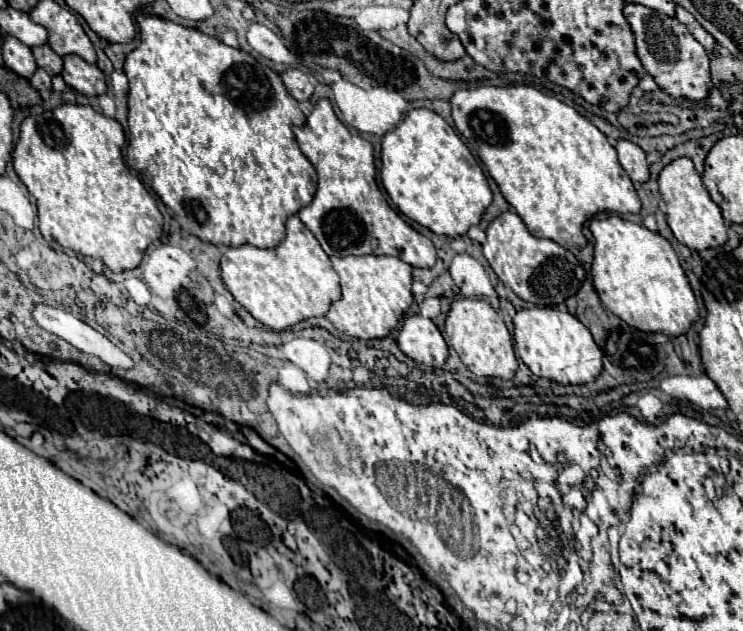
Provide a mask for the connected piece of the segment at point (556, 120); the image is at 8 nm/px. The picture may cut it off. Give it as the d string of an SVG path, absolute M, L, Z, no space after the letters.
M478 86L468 90L458 90L450 98L452 118L458 132L476 150L490 176L496 180L504 198L518 210L518 216L528 226L530 234L538 238L550 238L578 254L588 240L582 232L586 220L598 212L614 214L638 214L642 202L634 190L634 184L626 170L620 166L616 148L608 138L584 116L580 116L572 106L560 102L558 98L546 96L532 86Z

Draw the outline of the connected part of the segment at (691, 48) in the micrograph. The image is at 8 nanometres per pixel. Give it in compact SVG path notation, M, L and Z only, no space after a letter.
M626 4L624 16L636 36L636 50L642 66L666 94L672 98L686 98L690 102L702 102L710 96L710 52L688 32L682 22L638 4Z

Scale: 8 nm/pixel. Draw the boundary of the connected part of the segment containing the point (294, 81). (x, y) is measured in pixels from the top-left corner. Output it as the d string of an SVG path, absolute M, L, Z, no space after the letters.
M288 68L284 74L282 74L282 82L284 86L288 88L288 92L298 100L308 100L314 92L314 84L310 82L310 76L304 74L302 70L296 70L296 68Z

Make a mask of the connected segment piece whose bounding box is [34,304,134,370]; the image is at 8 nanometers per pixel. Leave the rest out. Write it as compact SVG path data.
M38 304L38 306L34 306L34 320L42 328L46 328L52 334L60 336L62 340L70 342L74 348L100 358L104 364L108 364L112 368L122 368L122 370L134 368L134 360L130 356L126 356L104 334L100 334L92 326L88 326L80 316L76 316L68 310Z

